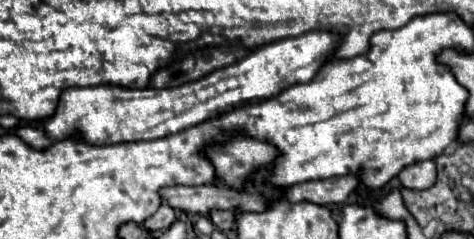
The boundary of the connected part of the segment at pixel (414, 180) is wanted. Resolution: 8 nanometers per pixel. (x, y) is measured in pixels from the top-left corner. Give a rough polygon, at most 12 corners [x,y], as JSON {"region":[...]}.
{"region":[[423,160],[399,174],[409,190],[431,188],[437,178],[435,162]]}

